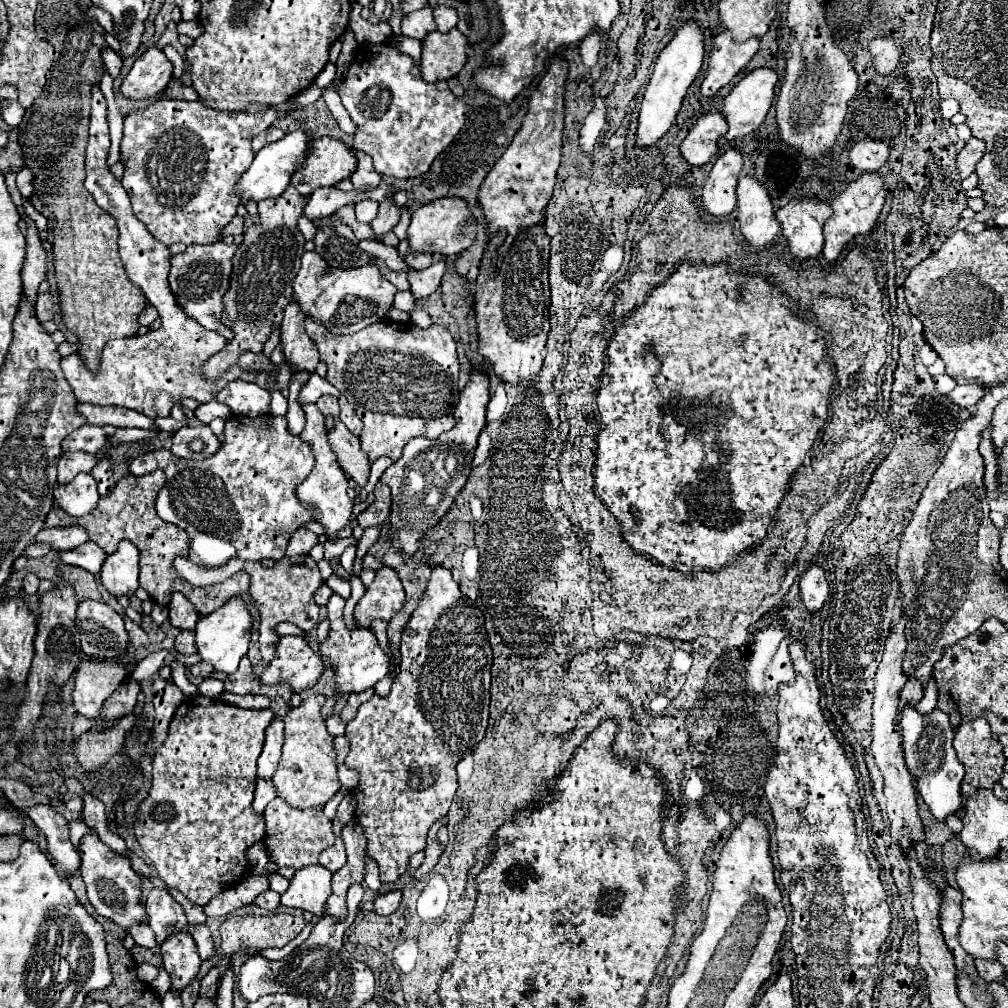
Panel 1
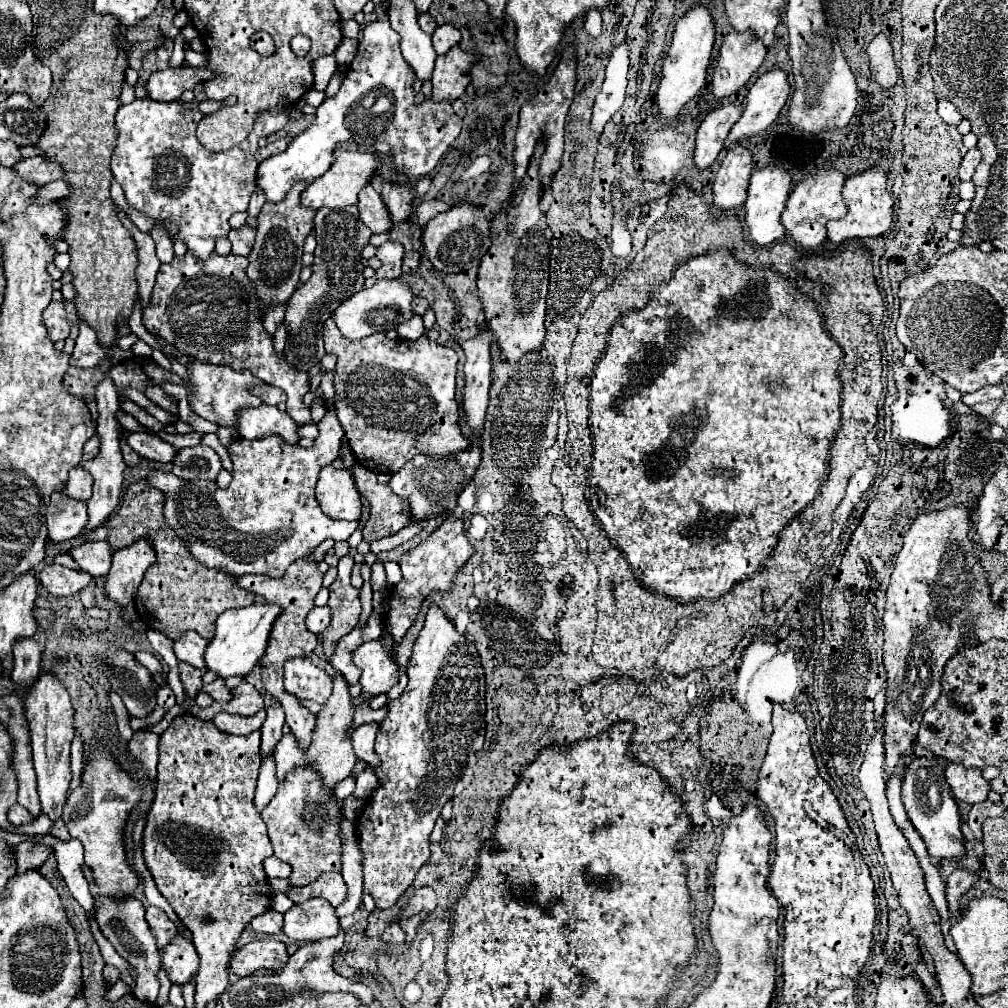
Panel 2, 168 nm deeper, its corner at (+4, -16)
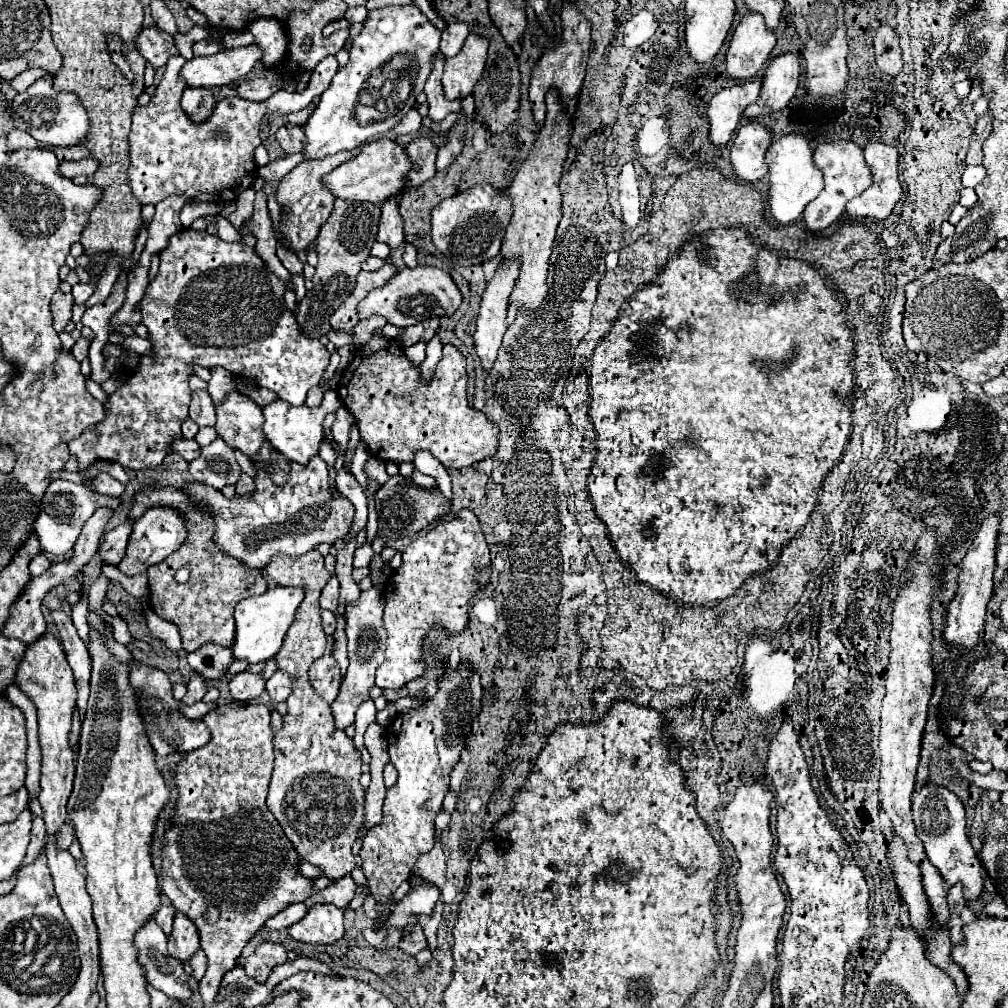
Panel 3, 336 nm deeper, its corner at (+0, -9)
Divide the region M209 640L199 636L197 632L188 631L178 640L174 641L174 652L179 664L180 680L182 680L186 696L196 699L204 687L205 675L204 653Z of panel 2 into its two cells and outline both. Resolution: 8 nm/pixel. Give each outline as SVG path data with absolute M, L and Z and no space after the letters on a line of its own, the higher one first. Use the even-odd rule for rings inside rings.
M188 631L174 641L173 648L179 662L184 662L205 671L204 653L208 643L209 640L202 638L197 632Z
M180 662L179 670L179 677L180 680L182 680L181 682L184 686L183 689L184 692L186 692L186 696L196 699L196 696L202 691L202 687L204 687L203 677L205 671L195 668L195 666L185 664L184 662Z

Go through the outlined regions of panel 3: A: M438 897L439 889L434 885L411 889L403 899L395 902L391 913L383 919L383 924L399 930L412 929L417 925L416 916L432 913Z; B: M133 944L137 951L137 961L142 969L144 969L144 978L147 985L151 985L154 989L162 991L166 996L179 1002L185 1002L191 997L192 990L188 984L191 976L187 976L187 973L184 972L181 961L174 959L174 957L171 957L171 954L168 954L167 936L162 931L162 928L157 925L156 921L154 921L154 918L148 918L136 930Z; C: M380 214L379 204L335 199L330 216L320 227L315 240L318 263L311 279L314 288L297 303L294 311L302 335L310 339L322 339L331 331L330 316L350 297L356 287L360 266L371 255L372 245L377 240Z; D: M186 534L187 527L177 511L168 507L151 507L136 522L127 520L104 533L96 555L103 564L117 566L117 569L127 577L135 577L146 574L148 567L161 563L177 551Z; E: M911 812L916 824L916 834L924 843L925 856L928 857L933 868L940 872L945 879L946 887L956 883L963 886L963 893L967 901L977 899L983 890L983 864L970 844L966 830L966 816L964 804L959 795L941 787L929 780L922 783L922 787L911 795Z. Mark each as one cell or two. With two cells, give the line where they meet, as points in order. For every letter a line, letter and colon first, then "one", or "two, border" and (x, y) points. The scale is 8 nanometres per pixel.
A: one
B: one
C: one
D: two, border (133, 522), (123, 557), (117, 566)
E: one

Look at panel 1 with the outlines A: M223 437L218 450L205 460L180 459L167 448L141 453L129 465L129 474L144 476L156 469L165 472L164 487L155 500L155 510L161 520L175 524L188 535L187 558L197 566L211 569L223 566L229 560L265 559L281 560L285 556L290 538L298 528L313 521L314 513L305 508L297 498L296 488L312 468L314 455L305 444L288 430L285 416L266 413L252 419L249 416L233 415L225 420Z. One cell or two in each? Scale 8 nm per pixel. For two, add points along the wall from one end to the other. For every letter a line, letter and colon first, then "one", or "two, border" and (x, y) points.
A: one

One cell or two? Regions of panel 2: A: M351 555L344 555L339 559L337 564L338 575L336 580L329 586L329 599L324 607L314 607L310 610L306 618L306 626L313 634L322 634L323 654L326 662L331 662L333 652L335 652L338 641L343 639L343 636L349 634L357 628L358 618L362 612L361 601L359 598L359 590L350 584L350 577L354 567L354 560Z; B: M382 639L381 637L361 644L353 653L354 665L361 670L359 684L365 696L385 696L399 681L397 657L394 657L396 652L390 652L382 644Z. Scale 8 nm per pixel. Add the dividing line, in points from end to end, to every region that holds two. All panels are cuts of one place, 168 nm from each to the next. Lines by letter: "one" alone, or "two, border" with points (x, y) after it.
A: two, border (328, 605), (330, 619), (322, 633)
B: one

